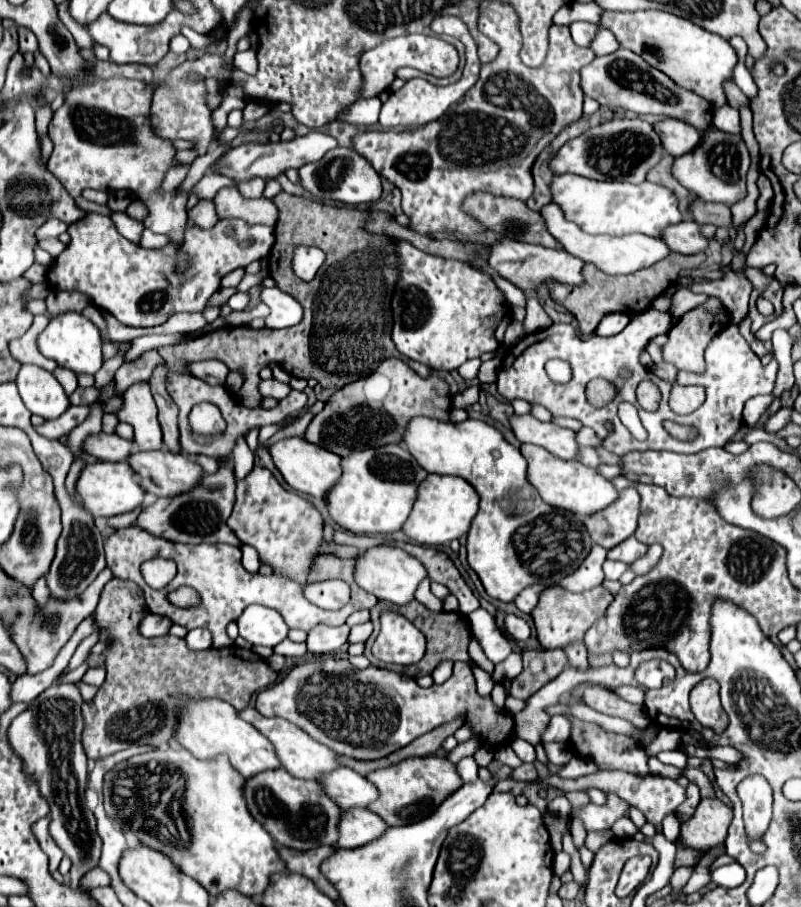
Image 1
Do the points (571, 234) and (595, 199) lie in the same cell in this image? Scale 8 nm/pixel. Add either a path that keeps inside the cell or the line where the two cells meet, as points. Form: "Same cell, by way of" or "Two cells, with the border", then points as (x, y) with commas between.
Two cells, with the border (552, 202), (557, 202), (557, 205), (563, 209), (565, 217), (569, 221), (576, 223), (585, 233), (612, 236), (639, 233)

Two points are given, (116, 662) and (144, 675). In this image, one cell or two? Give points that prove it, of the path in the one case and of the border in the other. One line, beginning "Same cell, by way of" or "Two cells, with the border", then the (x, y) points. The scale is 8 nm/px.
Same cell, by way of (131, 672)

